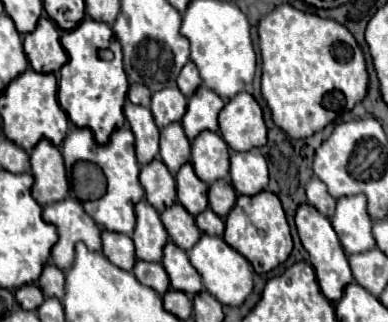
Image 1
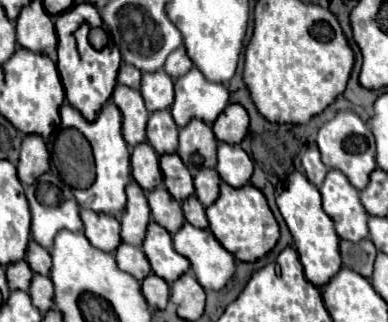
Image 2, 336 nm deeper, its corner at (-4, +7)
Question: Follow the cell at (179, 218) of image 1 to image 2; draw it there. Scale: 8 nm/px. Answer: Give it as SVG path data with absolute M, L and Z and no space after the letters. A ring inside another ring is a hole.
M161 184L159 188L147 192L147 202L153 214L153 220L163 226L169 234L179 232L179 228L185 222L181 204L167 192L167 188Z

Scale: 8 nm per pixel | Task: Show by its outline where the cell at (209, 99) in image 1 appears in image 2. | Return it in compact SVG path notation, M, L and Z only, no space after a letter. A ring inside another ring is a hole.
M195 66L175 80L175 102L171 104L171 116L179 128L193 118L213 124L227 104L229 90L219 82L205 80Z

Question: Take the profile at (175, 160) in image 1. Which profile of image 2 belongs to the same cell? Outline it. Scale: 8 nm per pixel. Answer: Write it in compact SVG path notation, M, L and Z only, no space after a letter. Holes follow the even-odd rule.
M159 110L159 112L153 112L149 116L147 140L159 156L161 154L173 154L177 150L177 146L179 146L177 144L177 134L179 134L179 128L171 120L169 110Z

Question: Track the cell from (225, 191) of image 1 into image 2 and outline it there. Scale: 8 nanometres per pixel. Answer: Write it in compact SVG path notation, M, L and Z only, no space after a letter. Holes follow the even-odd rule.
M201 168L193 178L195 196L203 206L211 206L219 196L219 174L213 168Z

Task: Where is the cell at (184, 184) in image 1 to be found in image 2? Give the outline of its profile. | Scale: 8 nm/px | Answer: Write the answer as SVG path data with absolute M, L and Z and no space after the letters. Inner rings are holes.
M177 154L161 156L159 166L163 172L163 182L175 200L183 202L185 198L189 198L195 192L193 178Z

